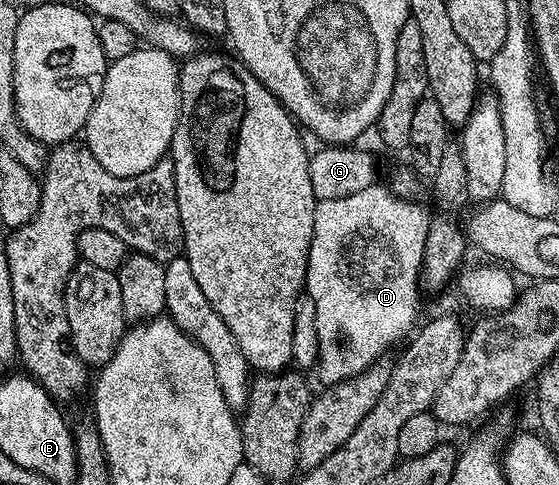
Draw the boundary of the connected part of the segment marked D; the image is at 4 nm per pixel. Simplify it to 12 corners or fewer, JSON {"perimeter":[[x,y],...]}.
{"perimeter":[[375,185],[319,202],[304,291],[334,386],[419,322],[429,224]]}

